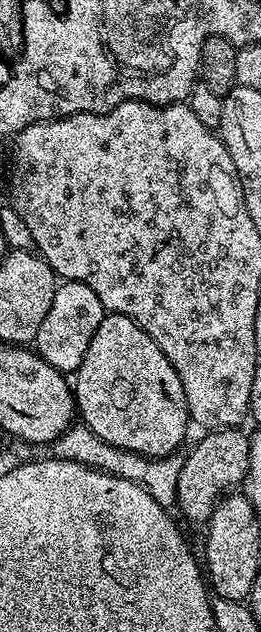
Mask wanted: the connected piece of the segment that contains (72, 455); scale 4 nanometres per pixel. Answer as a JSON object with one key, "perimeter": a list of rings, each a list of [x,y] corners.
{"perimeter":[[[82,423],[73,424],[61,435],[59,439],[52,442],[50,446],[51,456],[58,459],[66,459],[74,463],[82,463],[91,469],[97,469],[103,473],[114,475],[118,479],[130,479],[130,483],[138,483],[163,509],[171,510],[178,499],[178,477],[182,471],[184,457],[173,455],[170,457],[143,457],[134,451],[126,451],[122,447],[114,447],[106,443],[106,439],[98,439]]]}

